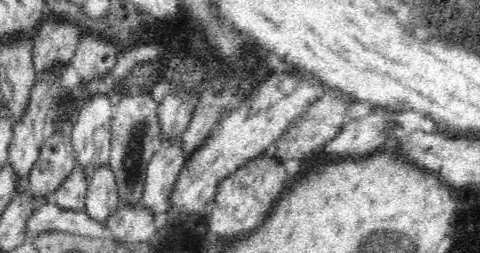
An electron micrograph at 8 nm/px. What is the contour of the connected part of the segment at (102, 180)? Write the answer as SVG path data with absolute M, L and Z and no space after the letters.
M109 164L100 166L89 176L84 211L91 219L106 224L106 220L116 211L120 203L115 173Z

